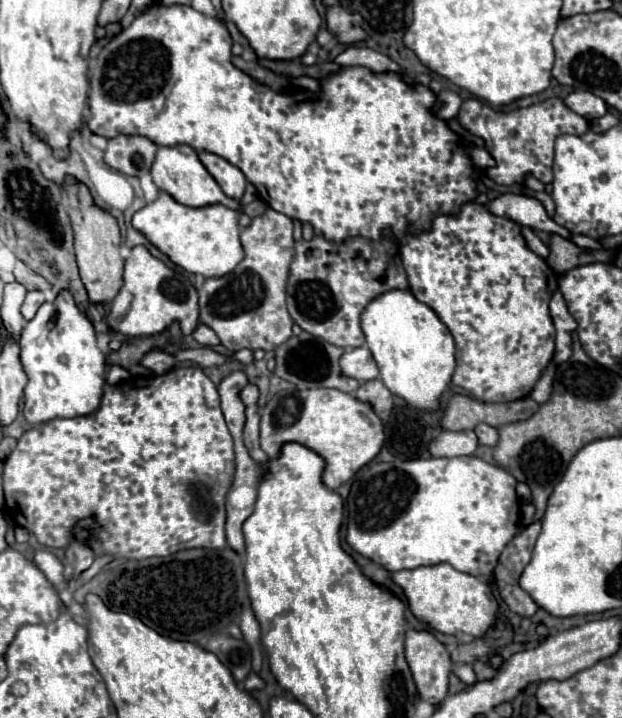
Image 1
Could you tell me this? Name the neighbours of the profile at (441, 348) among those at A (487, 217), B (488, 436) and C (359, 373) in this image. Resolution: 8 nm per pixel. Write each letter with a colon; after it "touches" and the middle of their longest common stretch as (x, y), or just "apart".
A: touches (445, 327)
B: apart
C: touches (373, 359)

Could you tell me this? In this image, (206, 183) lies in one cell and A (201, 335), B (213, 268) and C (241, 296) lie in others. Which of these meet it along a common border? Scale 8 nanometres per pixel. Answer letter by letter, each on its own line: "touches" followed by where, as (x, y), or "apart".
A: apart
B: touches (198, 207)
C: touches (261, 214)

